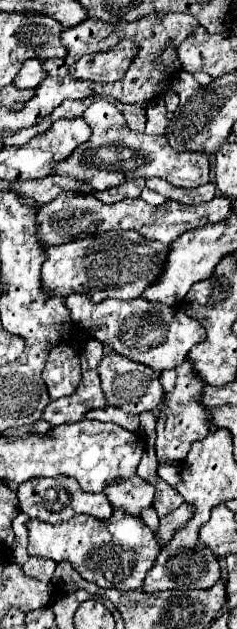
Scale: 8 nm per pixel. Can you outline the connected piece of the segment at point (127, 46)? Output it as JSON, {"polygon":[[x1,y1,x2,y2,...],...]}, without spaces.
{"polygon":[[131,39,121,41,111,53,95,53,91,57,81,57,69,67,71,77,81,81,97,81,97,83,109,83,109,81,121,81,131,67,133,59,139,53,139,45]]}

